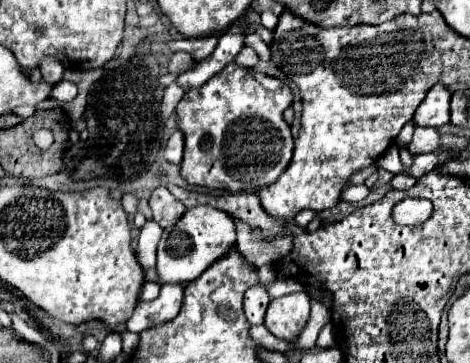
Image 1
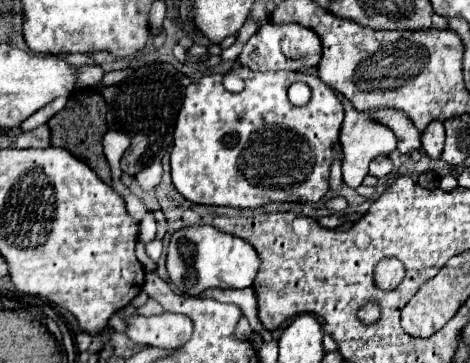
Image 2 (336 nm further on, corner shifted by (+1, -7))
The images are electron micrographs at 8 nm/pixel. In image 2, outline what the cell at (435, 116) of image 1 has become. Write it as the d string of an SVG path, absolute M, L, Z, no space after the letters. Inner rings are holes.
M434 120L424 132L422 132L422 148L430 158L438 158L444 148L444 126L440 120Z

